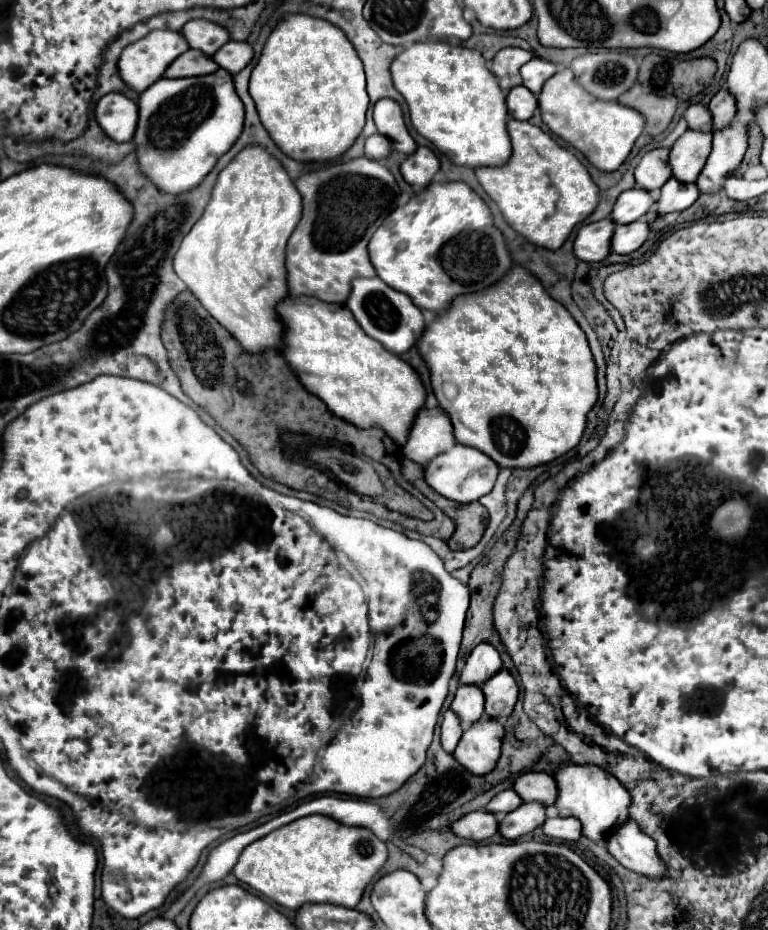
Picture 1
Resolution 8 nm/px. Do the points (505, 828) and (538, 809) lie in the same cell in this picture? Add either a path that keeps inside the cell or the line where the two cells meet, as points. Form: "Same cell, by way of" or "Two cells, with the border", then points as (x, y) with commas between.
Same cell, by way of (513, 831)

